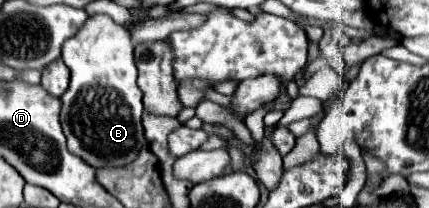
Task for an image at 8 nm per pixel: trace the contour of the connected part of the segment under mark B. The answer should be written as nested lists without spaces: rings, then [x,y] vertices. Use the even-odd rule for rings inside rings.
[[[91,16],[83,30],[63,44],[61,58],[71,70],[71,84],[61,96],[61,126],[71,154],[93,168],[129,166],[139,152],[147,148],[133,50],[127,28],[115,24],[109,16]]]

